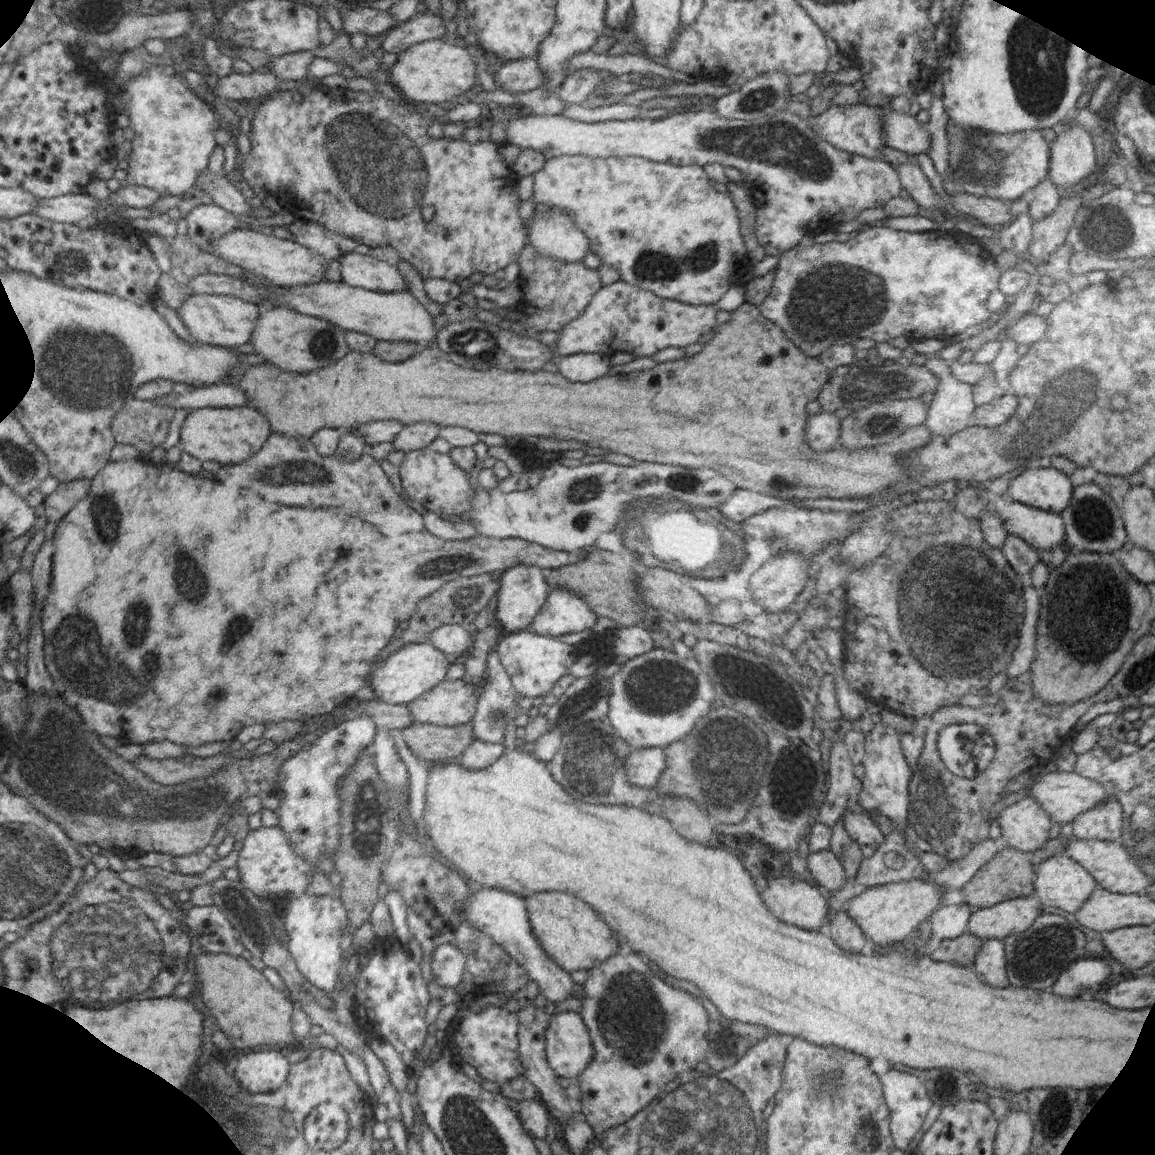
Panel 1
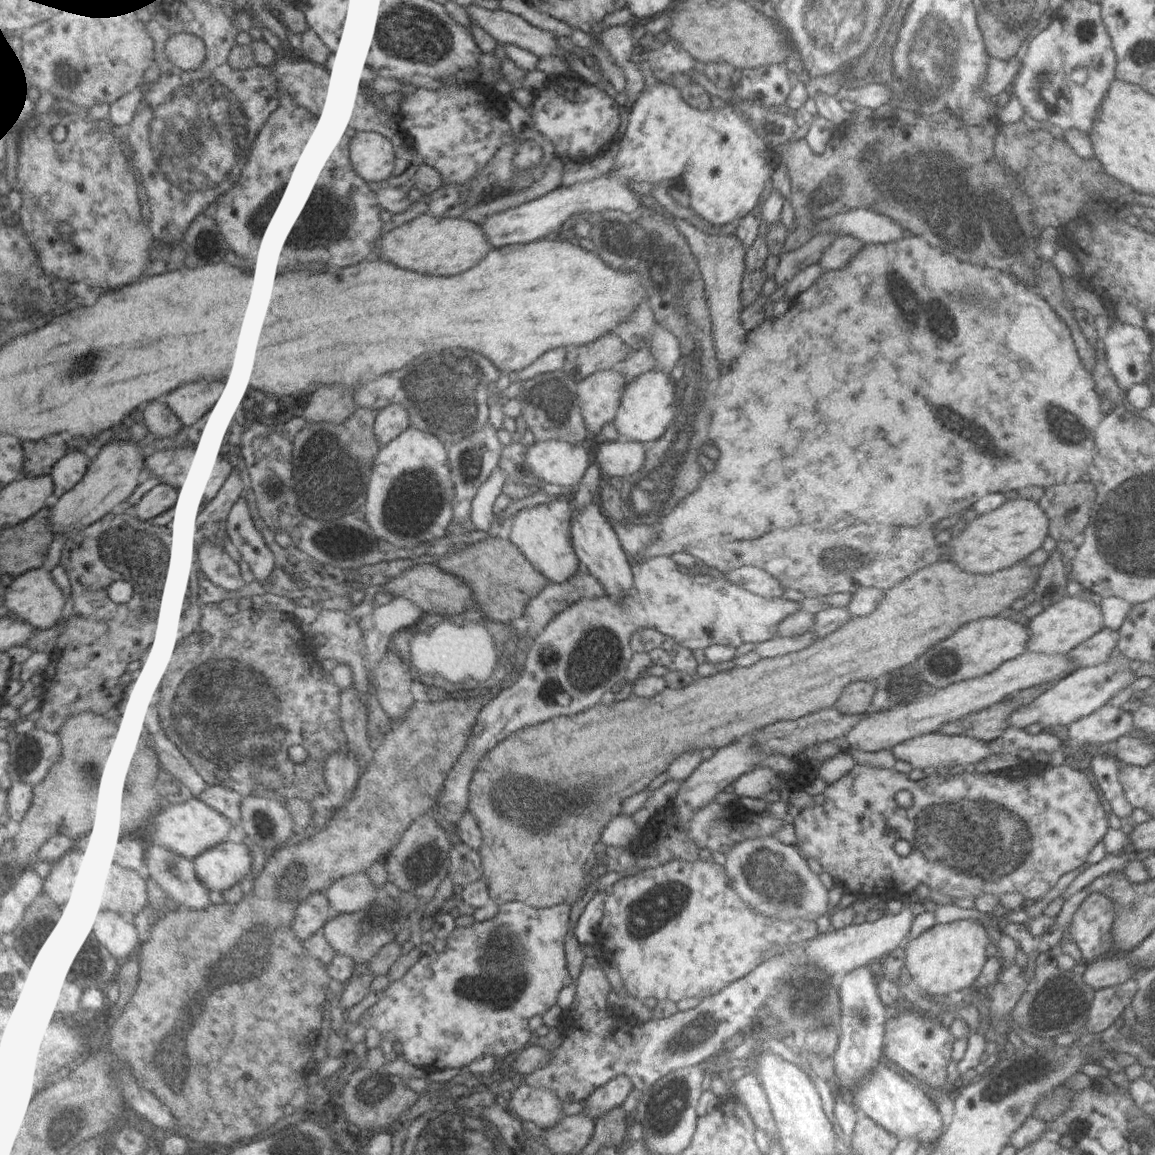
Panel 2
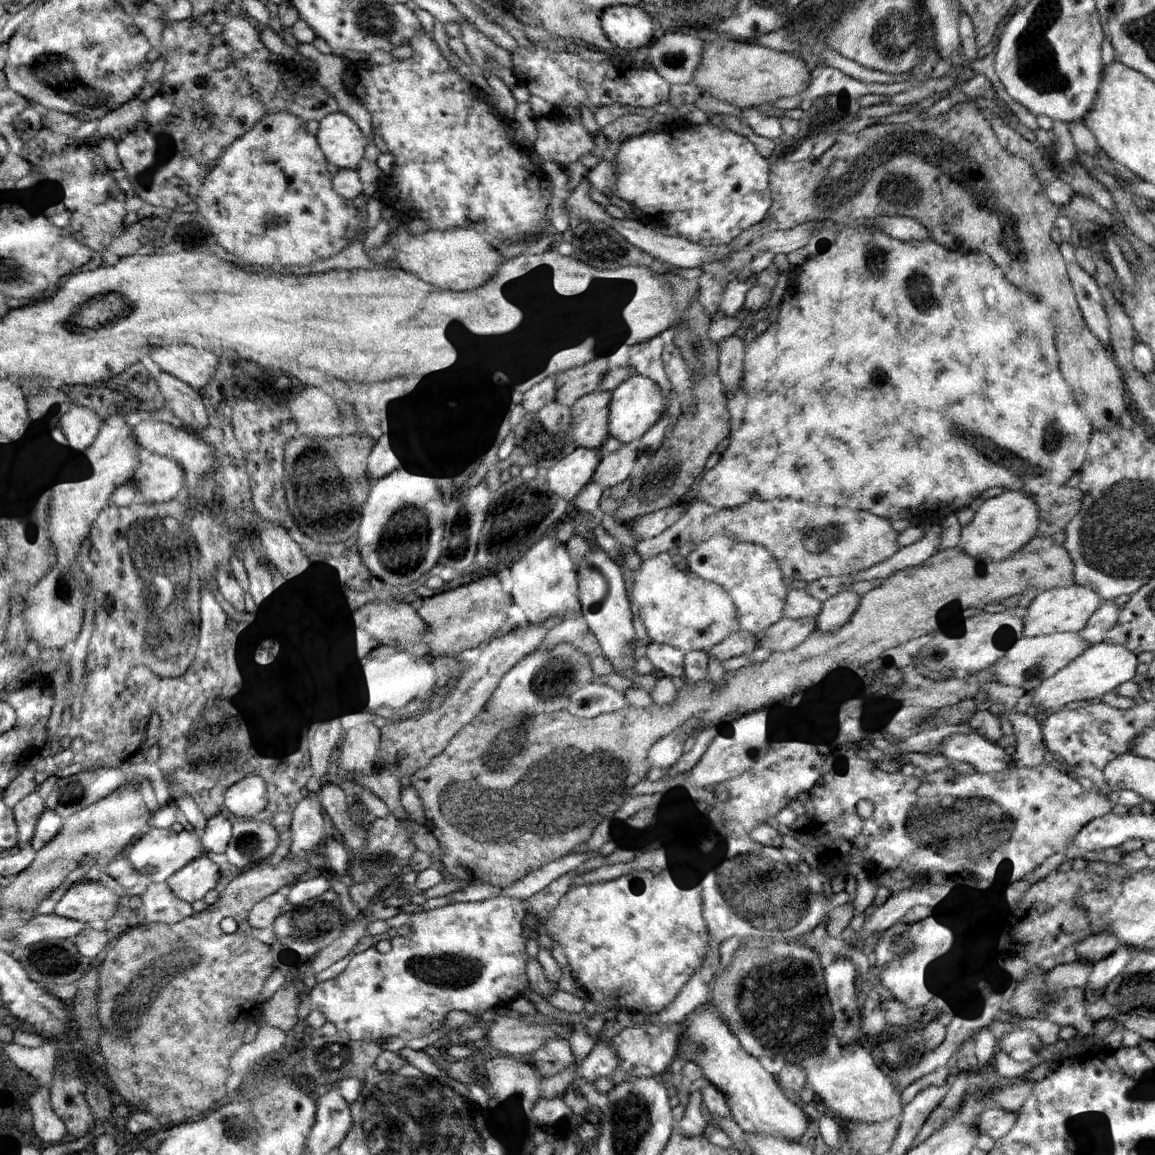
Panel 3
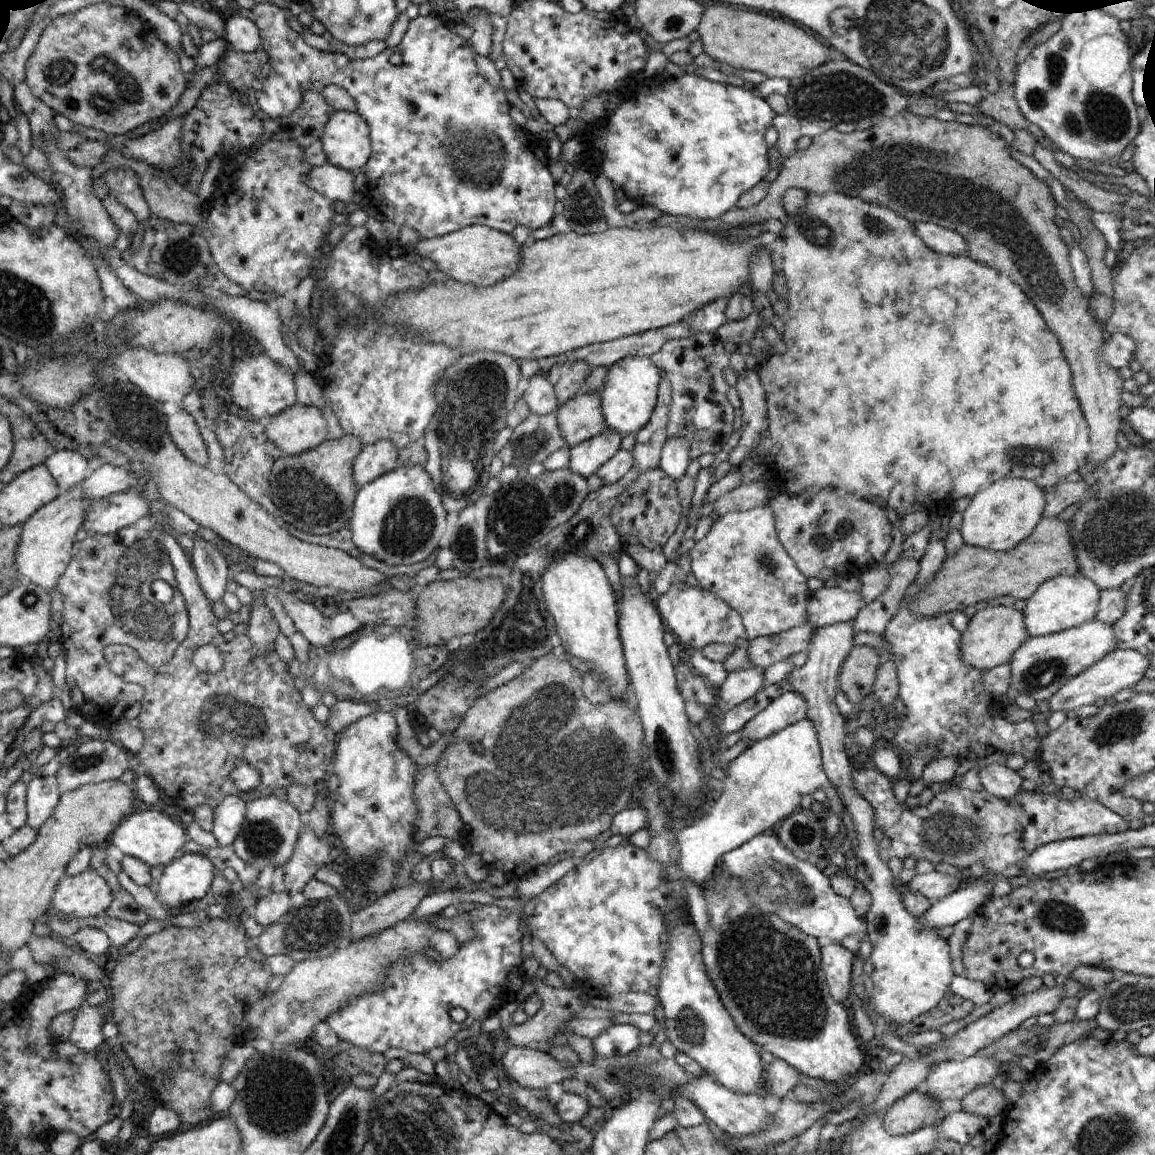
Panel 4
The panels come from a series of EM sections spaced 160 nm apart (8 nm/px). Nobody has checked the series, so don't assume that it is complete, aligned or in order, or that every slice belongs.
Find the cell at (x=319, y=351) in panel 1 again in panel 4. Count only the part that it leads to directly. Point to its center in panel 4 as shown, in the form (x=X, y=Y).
(x=992, y=636)

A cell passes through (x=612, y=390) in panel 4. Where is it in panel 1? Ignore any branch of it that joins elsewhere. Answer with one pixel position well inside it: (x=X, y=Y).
(x=406, y=671)

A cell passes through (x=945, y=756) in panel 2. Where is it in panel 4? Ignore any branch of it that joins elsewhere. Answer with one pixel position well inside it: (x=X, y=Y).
(x=998, y=780)

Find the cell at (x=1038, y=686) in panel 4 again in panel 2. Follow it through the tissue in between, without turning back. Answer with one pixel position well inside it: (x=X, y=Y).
(x=880, y=731)

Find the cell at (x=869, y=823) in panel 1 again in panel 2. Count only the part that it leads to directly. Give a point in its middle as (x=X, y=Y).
(x=162, y=498)

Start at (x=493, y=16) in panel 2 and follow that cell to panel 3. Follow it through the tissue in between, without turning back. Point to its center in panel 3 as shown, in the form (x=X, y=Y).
(x=440, y=7)

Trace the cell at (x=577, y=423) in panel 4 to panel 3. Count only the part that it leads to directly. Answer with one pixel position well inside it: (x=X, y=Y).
(x=591, y=415)

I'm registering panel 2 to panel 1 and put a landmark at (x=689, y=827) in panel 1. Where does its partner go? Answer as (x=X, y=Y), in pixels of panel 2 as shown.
(x=347, y=390)

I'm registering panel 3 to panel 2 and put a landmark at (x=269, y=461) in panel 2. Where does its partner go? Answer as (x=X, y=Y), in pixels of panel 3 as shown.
(x=272, y=451)

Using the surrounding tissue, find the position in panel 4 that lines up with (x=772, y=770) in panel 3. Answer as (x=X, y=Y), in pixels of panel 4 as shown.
(x=782, y=765)

